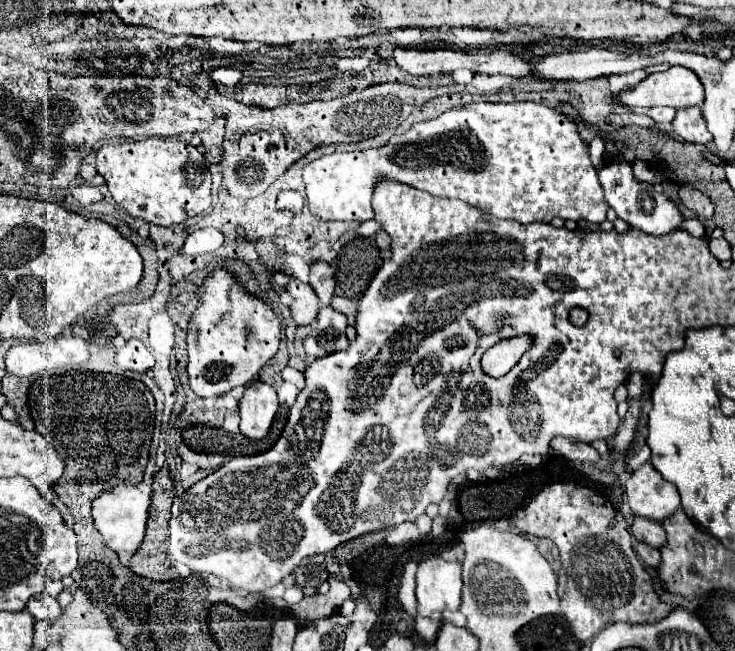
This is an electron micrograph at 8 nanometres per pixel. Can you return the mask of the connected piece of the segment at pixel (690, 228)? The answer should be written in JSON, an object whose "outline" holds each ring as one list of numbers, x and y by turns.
{"outline":[[688,219,688,221,684,221,682,229,686,229,694,237,700,237,700,239,706,237,706,229,704,229,704,225,702,225,700,219]]}

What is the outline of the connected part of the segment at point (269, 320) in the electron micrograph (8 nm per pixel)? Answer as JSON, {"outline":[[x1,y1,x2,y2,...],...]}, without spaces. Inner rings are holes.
{"outline":[[216,269,198,291,202,303,188,325,188,377,198,397,216,397,252,381,278,351,282,329,274,311,260,299,244,293,224,269],[214,313,222,313,222,317,214,321]]}

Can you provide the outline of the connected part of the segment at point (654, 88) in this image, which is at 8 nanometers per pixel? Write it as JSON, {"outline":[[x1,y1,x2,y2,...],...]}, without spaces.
{"outline":[[670,67,662,73,652,73,632,89,616,97,618,105,630,109,650,109,656,105,690,107,704,101,704,87,696,73,686,67]]}

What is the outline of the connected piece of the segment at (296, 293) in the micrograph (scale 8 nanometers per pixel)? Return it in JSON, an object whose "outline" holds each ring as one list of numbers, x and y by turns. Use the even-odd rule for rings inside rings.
{"outline":[[288,275,286,291,294,297,294,301,290,305,292,319,298,325,312,325,314,319,316,319,316,315,318,315,318,309,320,309,318,295,314,293,314,289,310,289,308,283,302,283,296,277]]}

